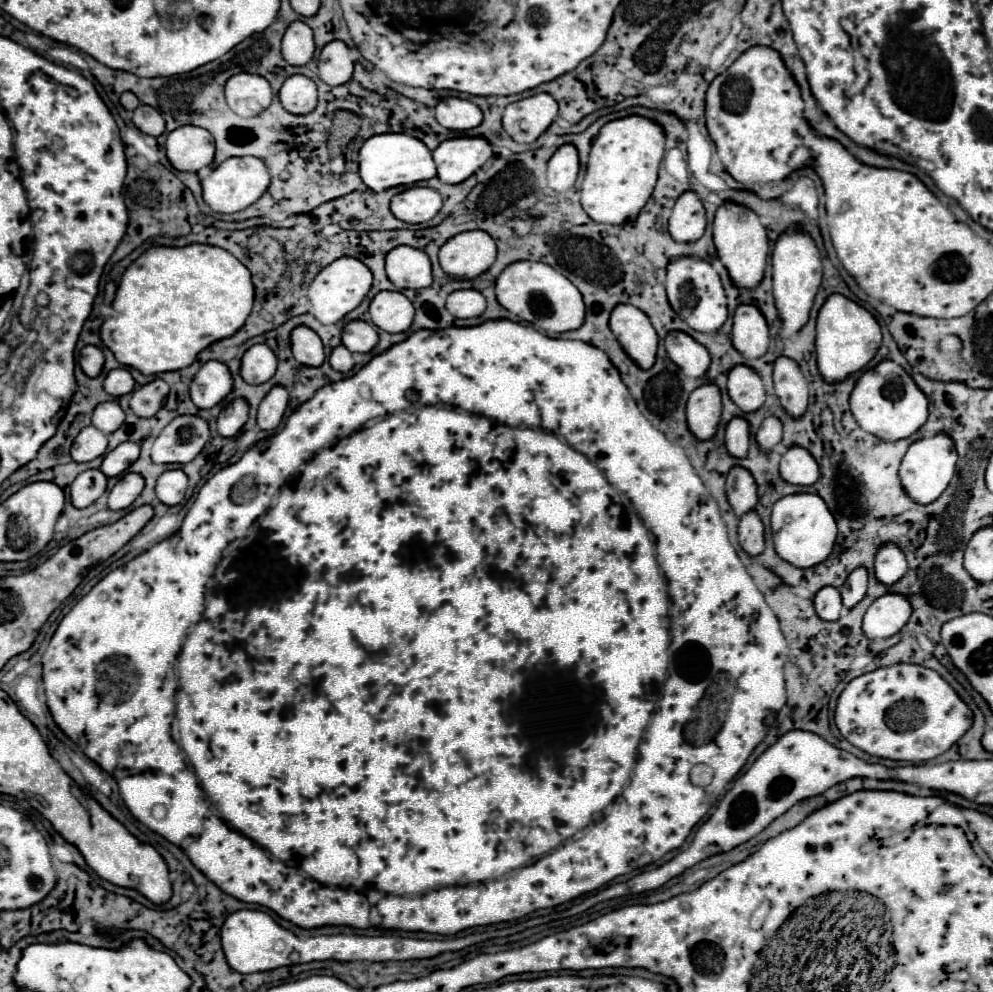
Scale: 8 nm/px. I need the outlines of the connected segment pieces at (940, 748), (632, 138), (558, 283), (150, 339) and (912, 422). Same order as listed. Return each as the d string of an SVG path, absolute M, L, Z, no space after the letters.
M917 664L879 668L847 684L835 708L835 724L855 748L881 759L923 762L947 752L971 726L973 714L935 672Z
M625 116L605 124L593 142L587 174L581 186L581 206L589 218L603 224L625 224L635 220L655 188L663 152L665 132L653 120Z
M513 262L497 278L495 294L503 308L533 324L537 330L567 332L581 328L585 322L585 304L581 292L573 286L571 280L543 262Z
M189 244L183 248L153 246L125 270L113 302L115 314L103 322L101 340L121 364L145 376L181 370L193 364L197 354L213 342L233 336L245 324L253 300L255 286L251 272L227 250L209 244Z
M883 360L877 368L867 370L857 380L851 392L851 412L857 424L865 432L885 442L895 442L913 436L927 422L929 416L927 406L929 406L927 396L917 388L913 378L899 364L891 360Z

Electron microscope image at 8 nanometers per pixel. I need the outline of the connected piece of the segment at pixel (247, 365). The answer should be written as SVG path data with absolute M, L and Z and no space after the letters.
M265 344L251 346L241 362L241 376L249 384L267 382L277 370L277 356Z

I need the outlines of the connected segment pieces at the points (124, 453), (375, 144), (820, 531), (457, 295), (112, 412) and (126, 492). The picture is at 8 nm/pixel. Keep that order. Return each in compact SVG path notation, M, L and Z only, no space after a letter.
M123 442L115 450L111 450L109 454L105 454L103 464L101 464L101 472L105 476L119 476L119 474L127 472L127 468L137 458L139 458L139 446L133 444L133 442Z
M379 134L365 140L365 144L359 150L359 176L363 184L373 192L383 192L387 188L395 186L407 186L415 182L423 182L433 178L435 162L431 156L431 150L421 144L421 140L409 136L409 134Z
M791 494L775 502L771 514L771 534L775 552L797 568L811 568L827 560L837 538L837 524L827 504L817 494Z
M457 290L447 298L447 310L455 318L477 318L485 312L487 302L479 290Z
M103 402L93 410L93 426L103 434L115 432L125 420L125 412L117 402Z
M133 472L123 474L121 480L109 492L109 508L111 510L129 508L135 502L135 498L141 494L143 486L145 486L145 480L141 474L133 474Z

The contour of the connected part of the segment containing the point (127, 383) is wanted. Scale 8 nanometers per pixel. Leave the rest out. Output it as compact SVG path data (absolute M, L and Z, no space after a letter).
M117 368L117 370L111 370L103 382L105 386L105 392L119 398L119 396L125 396L129 392L133 392L133 386L135 386L135 380L131 376L131 372L127 368Z

